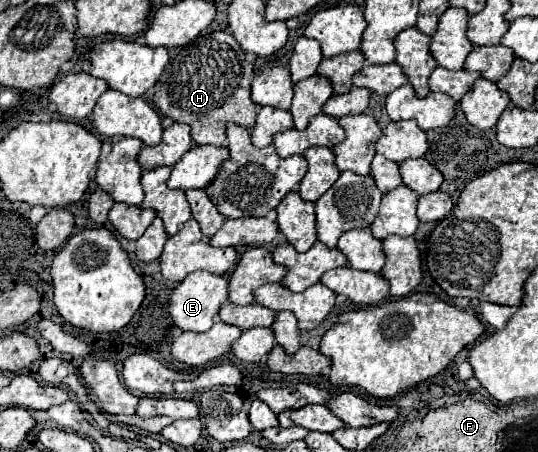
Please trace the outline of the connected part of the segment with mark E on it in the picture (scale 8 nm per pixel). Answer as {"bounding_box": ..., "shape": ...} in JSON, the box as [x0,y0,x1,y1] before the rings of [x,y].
{"bounding_box":[168,271,228,333],"shape":[[[194,271],[184,277],[184,281],[168,297],[168,313],[176,327],[182,331],[204,333],[214,325],[214,317],[220,311],[220,305],[228,301],[228,281],[222,275],[212,275],[208,271]]]}

